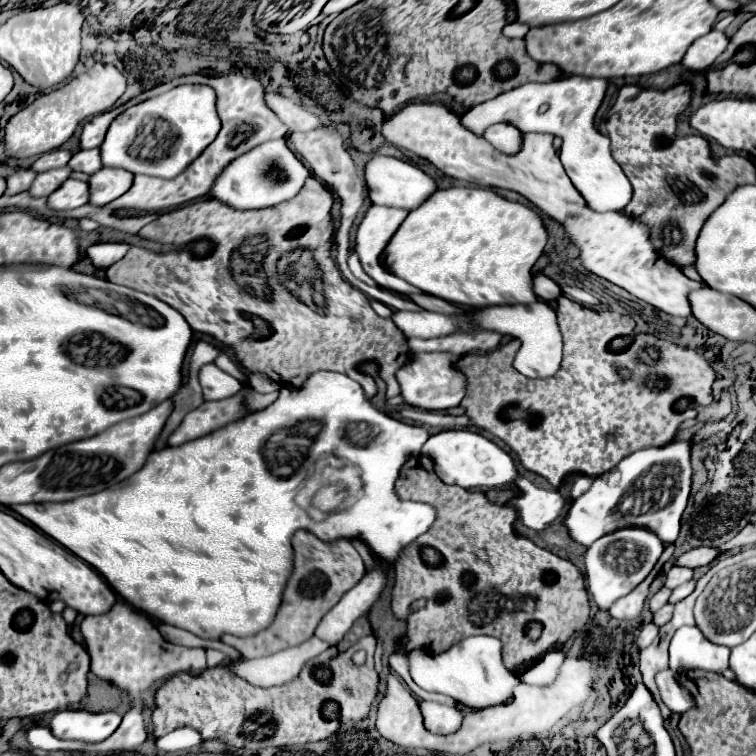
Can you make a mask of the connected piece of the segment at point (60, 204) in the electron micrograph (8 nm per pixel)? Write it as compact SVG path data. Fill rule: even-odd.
M66 179L64 185L60 185L50 197L48 197L48 207L54 211L66 211L66 209L76 209L88 203L90 191L88 183L76 181L76 179Z

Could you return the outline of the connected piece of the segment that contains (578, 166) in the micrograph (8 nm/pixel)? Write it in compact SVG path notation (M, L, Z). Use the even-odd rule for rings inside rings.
M580 75L562 76L548 83L524 83L472 107L462 115L462 123L478 135L482 135L484 127L500 121L522 131L550 131L552 135L560 135L564 139L562 165L576 189L588 199L588 207L594 211L622 211L630 203L632 185L610 153L610 139L594 129L594 115L604 99L606 87L606 79ZM542 103L548 105L546 113L538 113Z

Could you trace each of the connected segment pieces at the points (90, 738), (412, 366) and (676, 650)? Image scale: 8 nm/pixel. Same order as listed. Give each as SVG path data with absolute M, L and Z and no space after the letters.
M82 709L58 711L52 717L50 729L58 739L76 739L96 743L108 739L116 731L116 713L90 713Z
M416 353L412 361L396 373L404 401L412 407L432 411L444 411L460 405L466 391L466 377L454 367L454 361L456 357L448 353Z
M694 625L680 627L668 647L670 667L674 671L690 671L690 669L704 669L722 673L728 669L730 649L720 647L714 643L706 643L704 635L696 631Z

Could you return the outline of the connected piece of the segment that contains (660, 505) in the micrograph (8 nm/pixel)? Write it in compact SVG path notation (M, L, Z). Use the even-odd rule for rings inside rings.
M690 439L672 441L664 447L646 447L630 453L612 471L598 477L592 489L568 509L566 525L572 539L590 547L604 533L612 533L622 527L644 527L656 531L664 543L674 543L680 533L680 517L690 497L690 447Z

